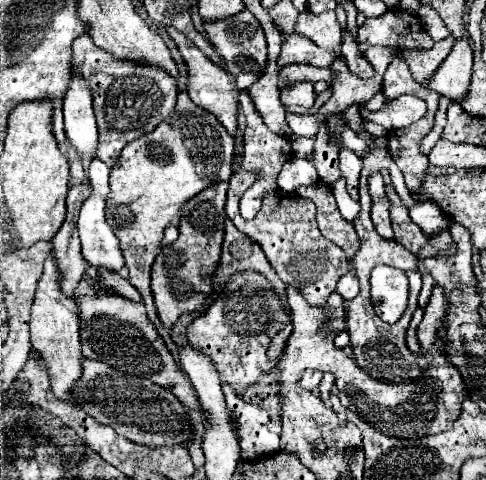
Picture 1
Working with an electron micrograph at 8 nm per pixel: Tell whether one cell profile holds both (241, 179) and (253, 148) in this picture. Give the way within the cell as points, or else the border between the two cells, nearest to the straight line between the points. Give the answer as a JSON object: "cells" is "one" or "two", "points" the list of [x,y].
{"cells":"two","points":[[238,167],[244,170],[261,172],[261,178],[240,200],[239,211],[242,218],[255,218],[262,207],[263,195],[266,192],[279,189]]}

